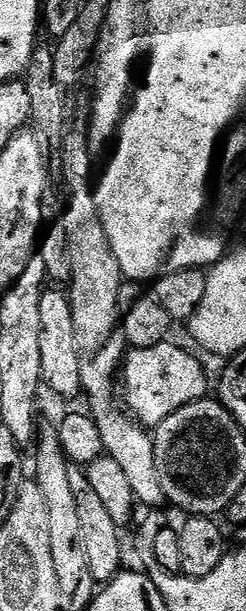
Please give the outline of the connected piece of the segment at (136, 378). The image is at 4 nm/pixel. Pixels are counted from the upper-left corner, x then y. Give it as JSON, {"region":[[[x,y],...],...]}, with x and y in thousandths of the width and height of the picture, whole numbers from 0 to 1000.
{"region":[[[675,556],[638,561],[638,568],[533,571],[500,588],[492,650],[528,681],[585,699],[646,696],[703,673],[846,648],[841,610],[821,594],[768,573],[695,563]]]}

